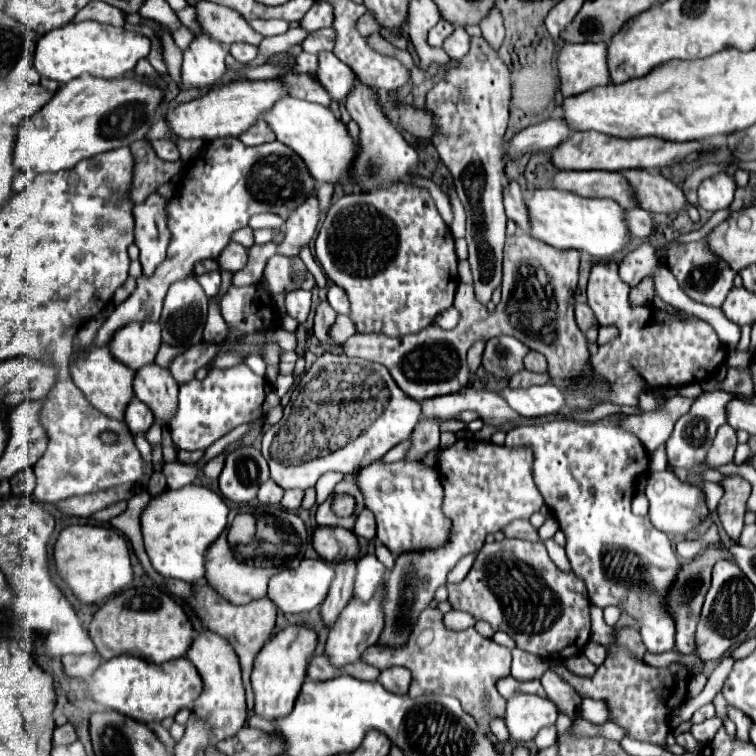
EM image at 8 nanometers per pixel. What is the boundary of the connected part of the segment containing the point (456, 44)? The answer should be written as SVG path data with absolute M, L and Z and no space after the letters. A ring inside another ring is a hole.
M456 28L442 48L452 60L462 60L470 50L470 36L466 34L464 28Z

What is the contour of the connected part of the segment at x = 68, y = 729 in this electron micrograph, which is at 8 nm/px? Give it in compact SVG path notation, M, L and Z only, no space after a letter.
M66 722L64 726L58 726L58 728L54 728L54 744L58 746L58 744L72 744L74 740L76 740L76 730L74 730L74 726L70 724L70 722Z

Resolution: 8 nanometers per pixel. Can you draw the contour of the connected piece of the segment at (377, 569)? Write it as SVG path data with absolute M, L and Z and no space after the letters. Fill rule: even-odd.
M362 556L358 558L358 572L354 582L354 598L360 602L370 602L376 590L384 584L386 568L376 556Z

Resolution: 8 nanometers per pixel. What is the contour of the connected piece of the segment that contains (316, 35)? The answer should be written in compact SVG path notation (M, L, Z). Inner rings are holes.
M322 28L316 32L310 32L308 38L302 42L302 50L308 54L320 54L334 48L334 36L332 28Z

